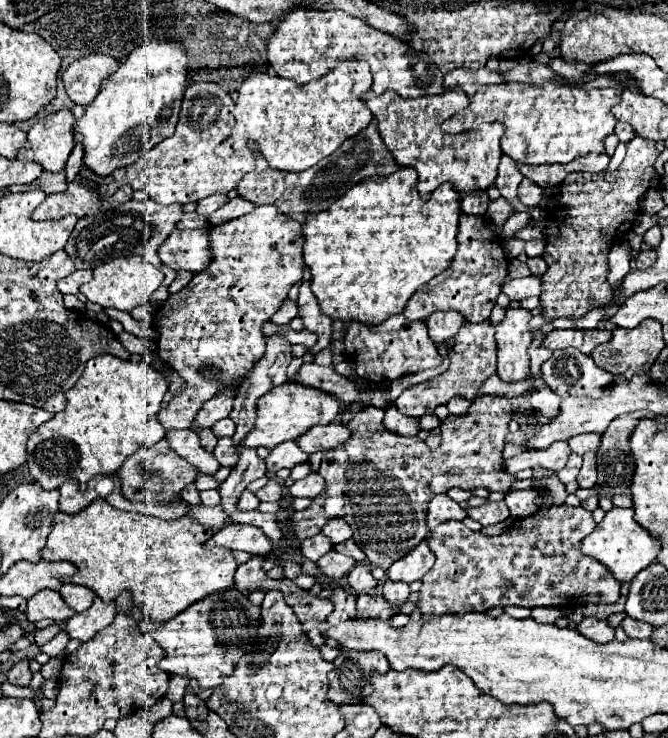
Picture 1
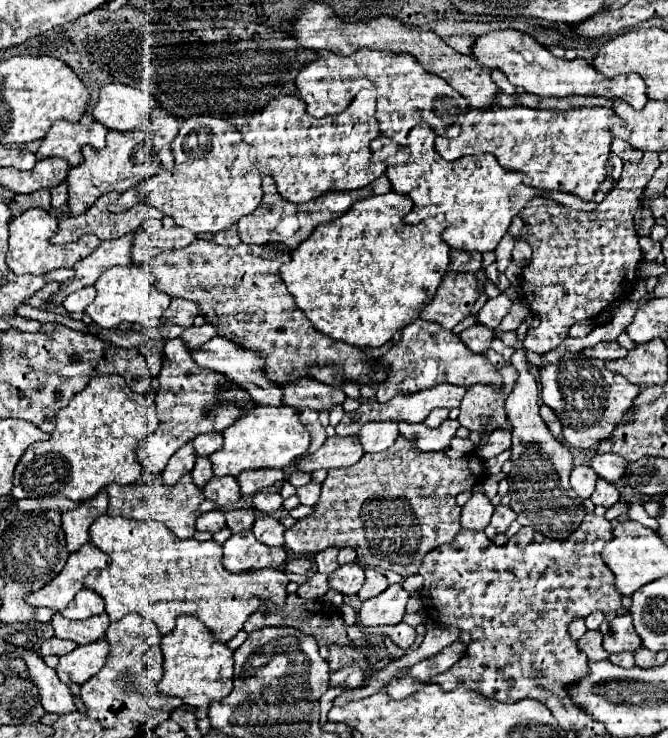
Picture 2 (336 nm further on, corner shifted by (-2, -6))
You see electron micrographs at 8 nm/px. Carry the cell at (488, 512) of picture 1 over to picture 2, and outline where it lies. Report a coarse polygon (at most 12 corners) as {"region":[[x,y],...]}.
{"region":[[497,506],[491,526],[503,534],[515,512],[509,506]]}

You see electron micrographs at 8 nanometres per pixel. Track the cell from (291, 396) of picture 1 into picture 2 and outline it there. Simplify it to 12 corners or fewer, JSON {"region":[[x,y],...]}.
{"region":[[255,406],[211,456],[215,476],[285,468],[311,442],[293,406]]}

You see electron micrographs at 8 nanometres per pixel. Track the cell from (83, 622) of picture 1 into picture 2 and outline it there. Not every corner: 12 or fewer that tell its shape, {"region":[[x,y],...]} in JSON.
{"region":[[105,638],[59,658],[65,684],[83,684],[105,666]]}

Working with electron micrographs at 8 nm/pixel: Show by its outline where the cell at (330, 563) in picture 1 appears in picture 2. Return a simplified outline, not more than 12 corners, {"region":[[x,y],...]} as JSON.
{"region":[[343,564],[329,574],[331,588],[357,594],[365,574],[359,564]]}

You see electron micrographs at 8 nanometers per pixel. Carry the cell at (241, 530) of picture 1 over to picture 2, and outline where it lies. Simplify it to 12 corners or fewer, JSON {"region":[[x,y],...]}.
{"region":[[251,530],[223,544],[223,566],[231,572],[279,568],[283,546],[259,542]]}

